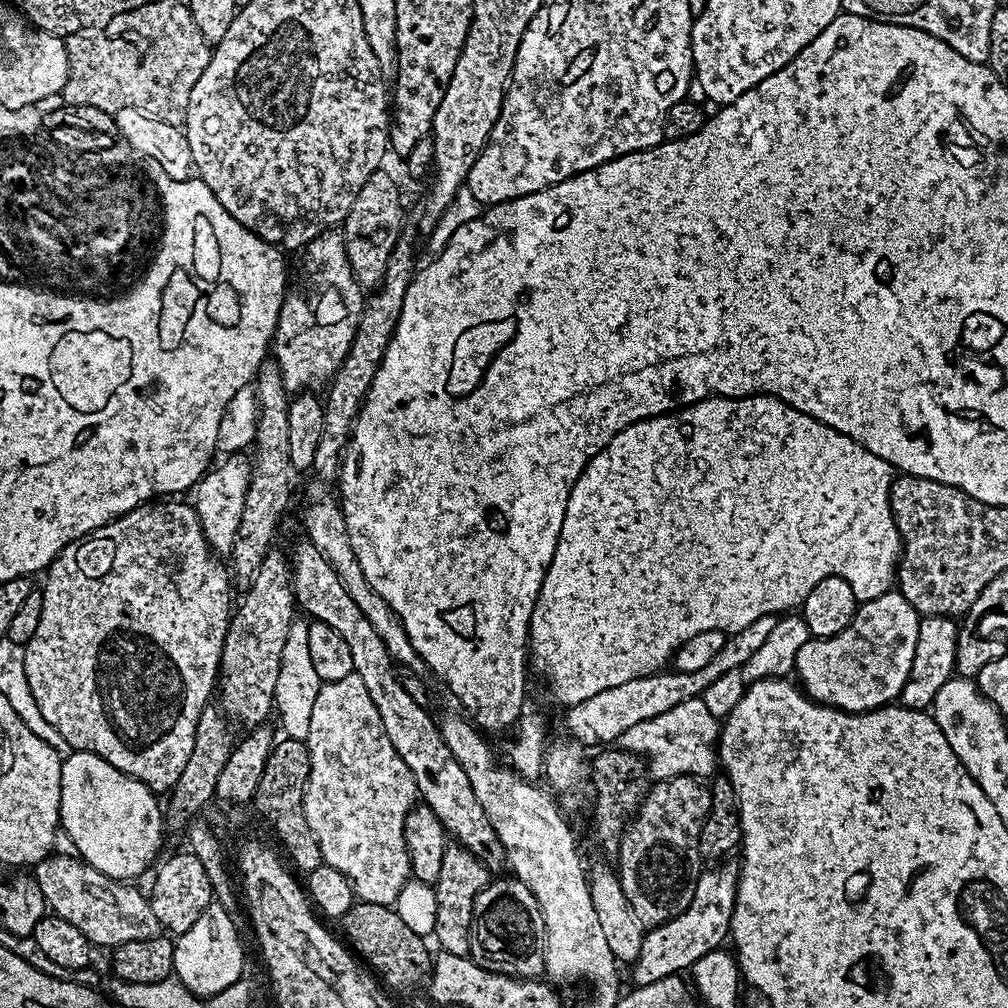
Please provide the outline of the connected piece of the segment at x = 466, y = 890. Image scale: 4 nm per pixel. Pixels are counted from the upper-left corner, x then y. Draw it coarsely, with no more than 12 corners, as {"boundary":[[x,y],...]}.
{"boundary":[[445,847],[435,882],[434,940],[468,956],[488,867],[470,850]]}

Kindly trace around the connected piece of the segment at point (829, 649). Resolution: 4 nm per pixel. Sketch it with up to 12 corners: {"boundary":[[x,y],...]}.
{"boundary":[[899,590],[863,601],[846,630],[809,638],[794,676],[853,714],[910,678],[920,613]]}

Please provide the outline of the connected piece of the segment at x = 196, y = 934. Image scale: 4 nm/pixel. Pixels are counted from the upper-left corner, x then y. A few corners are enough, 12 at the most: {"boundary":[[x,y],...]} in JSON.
{"boundary":[[219,902],[175,937],[175,979],[207,998],[241,983],[244,948]]}

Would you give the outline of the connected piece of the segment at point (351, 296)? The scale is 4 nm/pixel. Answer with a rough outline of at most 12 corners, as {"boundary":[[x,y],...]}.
{"boundary":[[343,231],[304,245],[270,349],[289,394],[348,356],[366,299]]}

